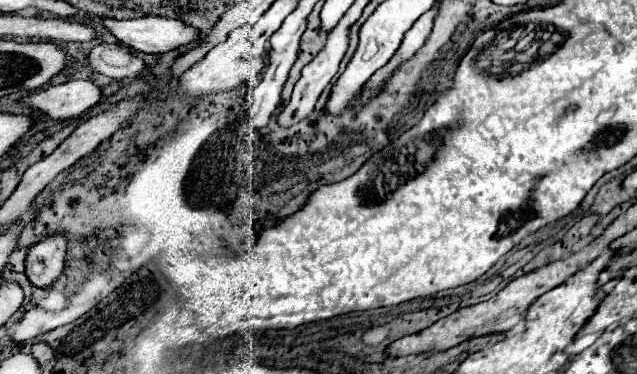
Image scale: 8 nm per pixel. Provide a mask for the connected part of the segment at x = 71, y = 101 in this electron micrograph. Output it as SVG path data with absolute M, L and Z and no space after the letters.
M92 82L88 84L66 84L66 86L50 86L44 92L36 92L34 96L24 98L24 104L38 108L48 118L74 118L84 110L94 106L100 100L100 88Z

